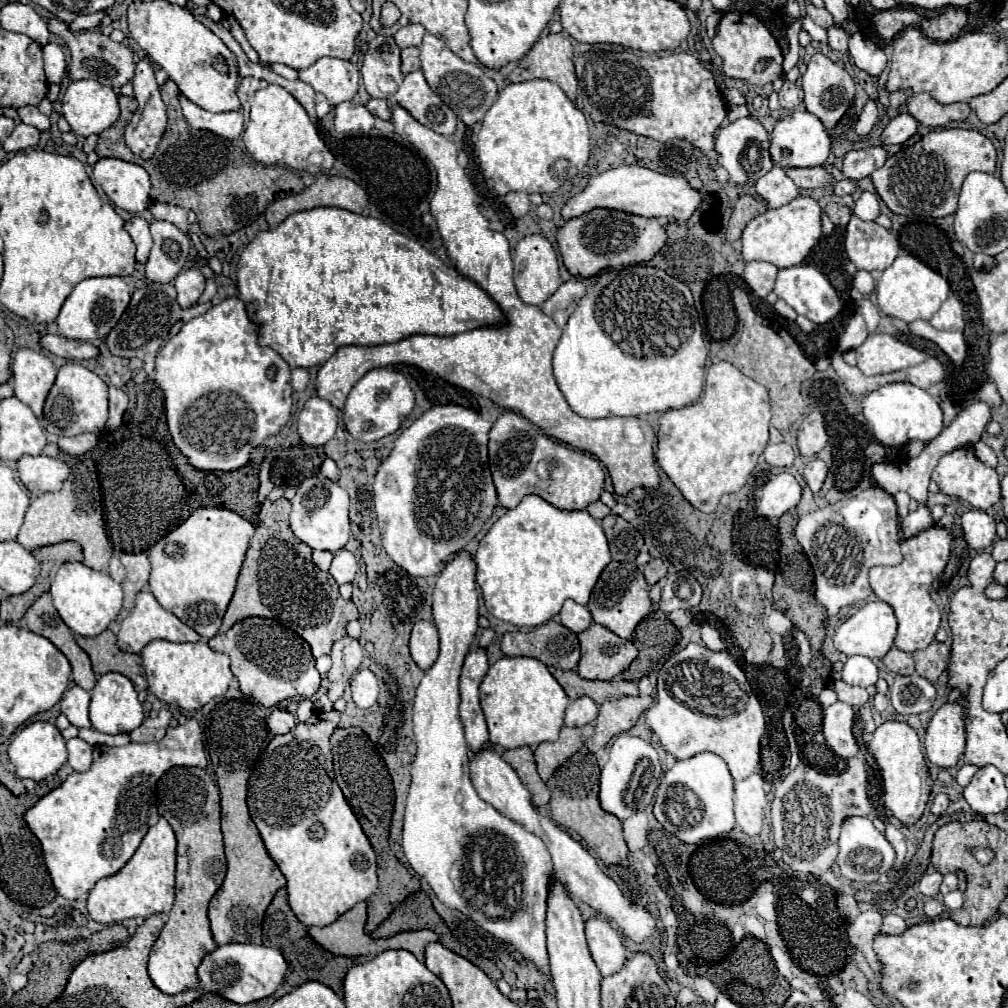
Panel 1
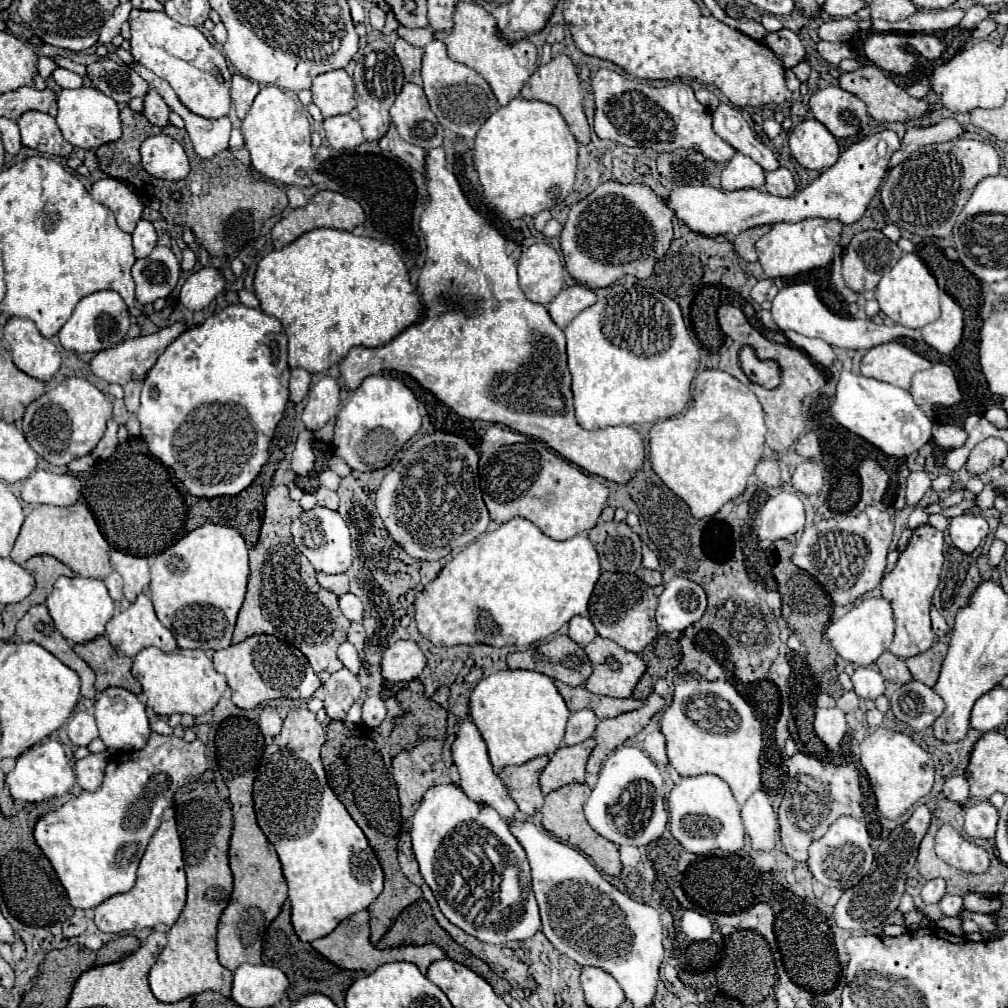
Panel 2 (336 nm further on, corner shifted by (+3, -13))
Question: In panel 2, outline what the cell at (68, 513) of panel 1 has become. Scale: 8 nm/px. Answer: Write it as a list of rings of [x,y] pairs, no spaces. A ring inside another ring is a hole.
[[[77,502],[71,508],[57,506],[37,506],[33,508],[19,532],[19,538],[11,550],[11,560],[17,564],[25,564],[29,558],[37,554],[49,554],[63,564],[67,564],[77,576],[105,580],[113,568],[109,562],[109,544],[99,532],[95,518],[91,516],[85,502]]]

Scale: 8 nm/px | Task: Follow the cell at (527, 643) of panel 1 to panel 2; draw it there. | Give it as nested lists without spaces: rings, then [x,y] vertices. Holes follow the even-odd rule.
[[[557,636],[551,642],[541,642],[507,656],[511,670],[535,670],[569,686],[581,686],[591,676],[591,660],[585,650],[569,636]]]

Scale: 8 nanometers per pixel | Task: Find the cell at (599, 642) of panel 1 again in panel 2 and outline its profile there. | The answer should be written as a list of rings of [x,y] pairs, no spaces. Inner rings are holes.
[[[601,636],[587,644],[585,652],[593,664],[593,674],[585,684],[589,692],[615,698],[629,698],[633,694],[645,672],[645,662],[637,654]]]

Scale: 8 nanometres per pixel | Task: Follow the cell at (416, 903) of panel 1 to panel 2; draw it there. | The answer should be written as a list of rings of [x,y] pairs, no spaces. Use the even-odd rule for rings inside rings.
[[[417,900],[415,904],[411,904],[411,906],[407,906],[401,914],[399,914],[399,918],[395,920],[395,924],[391,926],[391,930],[379,940],[379,948],[393,948],[393,946],[409,946],[409,944],[437,944],[449,958],[453,958],[455,962],[461,962],[463,966],[469,966],[473,972],[477,972],[477,974],[481,974],[491,986],[493,986],[493,990],[497,990],[497,994],[505,994],[505,992],[509,992],[511,990],[511,986],[509,986],[509,982],[507,980],[503,980],[503,978],[499,978],[483,960],[479,960],[479,958],[473,958],[471,956],[471,952],[469,950],[465,950],[463,946],[459,946],[439,924],[437,924],[437,920],[433,918],[433,912],[431,912],[431,906],[429,906],[429,902],[427,900]]]

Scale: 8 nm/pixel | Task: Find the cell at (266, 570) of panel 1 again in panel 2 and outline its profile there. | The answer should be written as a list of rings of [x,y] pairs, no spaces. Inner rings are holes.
[[[273,486],[265,498],[265,520],[261,526],[259,542],[249,550],[251,576],[247,584],[247,596],[241,606],[237,626],[233,632],[233,644],[243,642],[255,634],[273,634],[279,640],[285,640],[299,648],[313,670],[319,672],[337,672],[343,668],[337,658],[337,648],[347,640],[349,620],[339,610],[339,598],[321,588],[315,578],[315,568],[311,562],[297,550],[291,524],[301,516],[299,502],[289,498],[287,486]]]

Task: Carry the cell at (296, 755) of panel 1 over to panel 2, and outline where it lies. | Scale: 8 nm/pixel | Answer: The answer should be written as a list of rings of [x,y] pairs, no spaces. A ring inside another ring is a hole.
[[[309,708],[291,710],[283,720],[281,734],[263,752],[253,788],[257,820],[283,864],[283,874],[289,884],[289,900],[293,906],[293,926],[303,942],[313,942],[331,934],[341,920],[353,916],[359,910],[365,910],[383,890],[383,870],[373,848],[369,846],[363,830],[327,784],[319,756],[323,742],[325,728],[317,722],[315,714]]]

